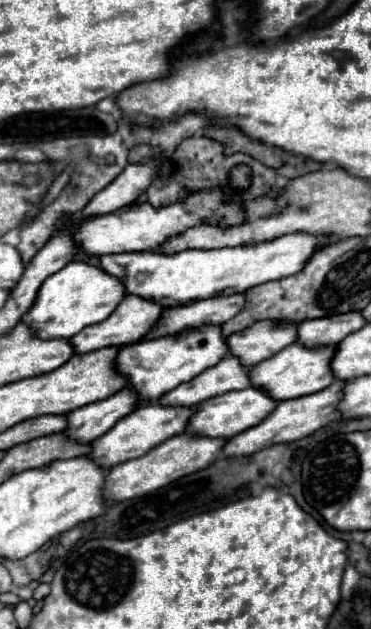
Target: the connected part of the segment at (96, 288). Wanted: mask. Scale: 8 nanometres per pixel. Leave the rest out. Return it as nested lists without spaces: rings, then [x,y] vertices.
[[[69,262],[63,270],[59,270],[57,274],[49,276],[43,282],[33,308],[23,316],[21,322],[25,322],[27,326],[33,326],[39,338],[45,338],[45,340],[73,338],[83,328],[107,320],[125,296],[127,296],[125,284],[115,276],[87,262]]]

